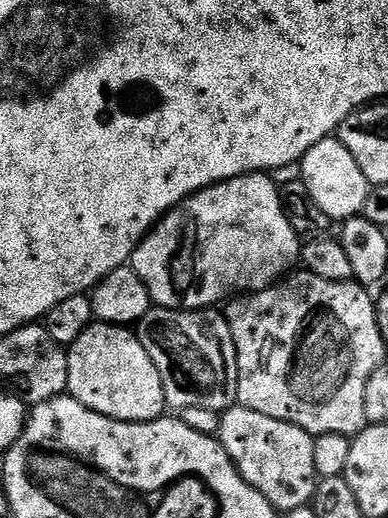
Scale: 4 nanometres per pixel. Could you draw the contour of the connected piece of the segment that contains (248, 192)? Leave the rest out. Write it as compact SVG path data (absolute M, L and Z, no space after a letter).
M250 172L221 180L186 197L157 221L152 231L133 249L131 257L131 267L145 283L149 299L156 307L209 310L221 299L272 288L300 261L302 237L287 220L278 185L273 185L272 178L264 172Z

